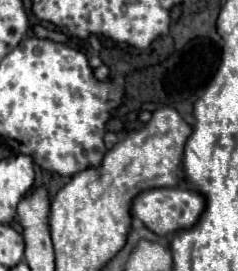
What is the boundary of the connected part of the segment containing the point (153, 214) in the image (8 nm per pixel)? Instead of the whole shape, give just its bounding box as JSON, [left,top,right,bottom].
[131,187,205,237]

